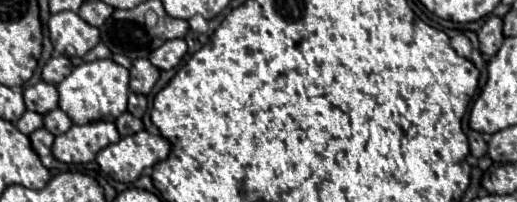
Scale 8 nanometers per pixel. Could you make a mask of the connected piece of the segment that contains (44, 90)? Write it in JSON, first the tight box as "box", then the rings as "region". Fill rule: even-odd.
{"box":[24,81,58,115],"region":[[[40,81],[40,83],[24,89],[24,101],[26,101],[26,107],[30,111],[36,111],[36,113],[44,115],[44,113],[48,113],[48,111],[58,107],[56,87],[52,83]]]}

